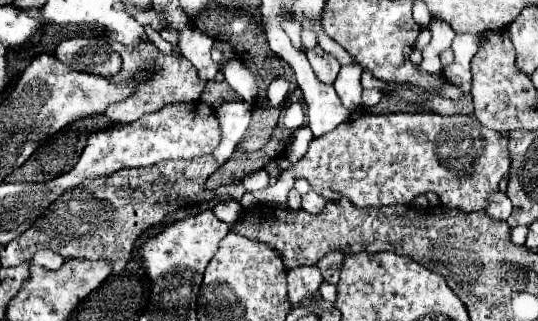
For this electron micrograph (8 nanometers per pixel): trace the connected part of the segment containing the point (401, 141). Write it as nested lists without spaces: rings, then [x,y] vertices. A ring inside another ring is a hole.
[[[367,112],[359,120],[347,120],[339,124],[333,132],[313,138],[309,150],[301,160],[283,170],[275,184],[255,192],[253,196],[263,204],[287,208],[287,194],[293,188],[293,180],[305,178],[311,184],[311,188],[325,200],[329,200],[329,194],[335,192],[361,208],[409,204],[419,194],[435,192],[445,208],[461,208],[465,212],[473,212],[483,210],[485,200],[489,200],[489,192],[499,190],[501,178],[509,174],[509,162],[511,160],[507,152],[507,136],[481,126],[473,116]]]

